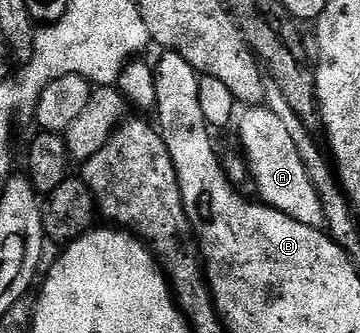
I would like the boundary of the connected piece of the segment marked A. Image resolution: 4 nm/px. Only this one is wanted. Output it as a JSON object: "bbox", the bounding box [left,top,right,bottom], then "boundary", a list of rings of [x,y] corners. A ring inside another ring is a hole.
{"bbox":[237,106,325,229],"boundary":[[[251,106],[244,112],[247,113],[237,120],[239,140],[243,143],[241,152],[246,159],[250,179],[253,184],[255,180],[255,188],[259,191],[258,199],[270,208],[281,210],[281,214],[289,214],[289,218],[297,218],[297,222],[305,222],[305,226],[322,229],[325,210],[321,208],[321,198],[317,198],[317,190],[313,190],[313,182],[309,182],[309,174],[305,174],[305,162],[301,162],[301,154],[297,154],[297,146],[293,146],[293,137],[289,130],[285,130],[281,118],[277,118],[277,114],[266,106]]]}

